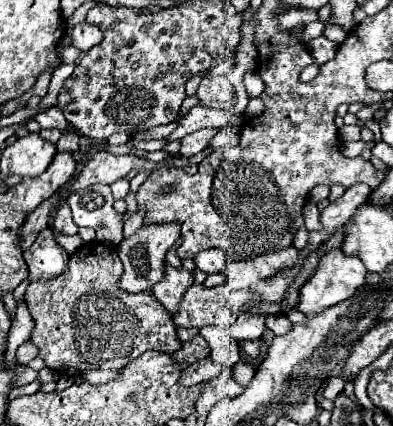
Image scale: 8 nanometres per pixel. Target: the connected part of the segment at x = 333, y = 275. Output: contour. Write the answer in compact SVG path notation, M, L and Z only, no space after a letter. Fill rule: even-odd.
M330 251L320 261L316 273L308 279L308 283L300 291L300 303L298 309L304 315L318 315L328 307L334 307L346 299L352 299L364 285L366 285L366 267L356 257L346 257L342 251Z

